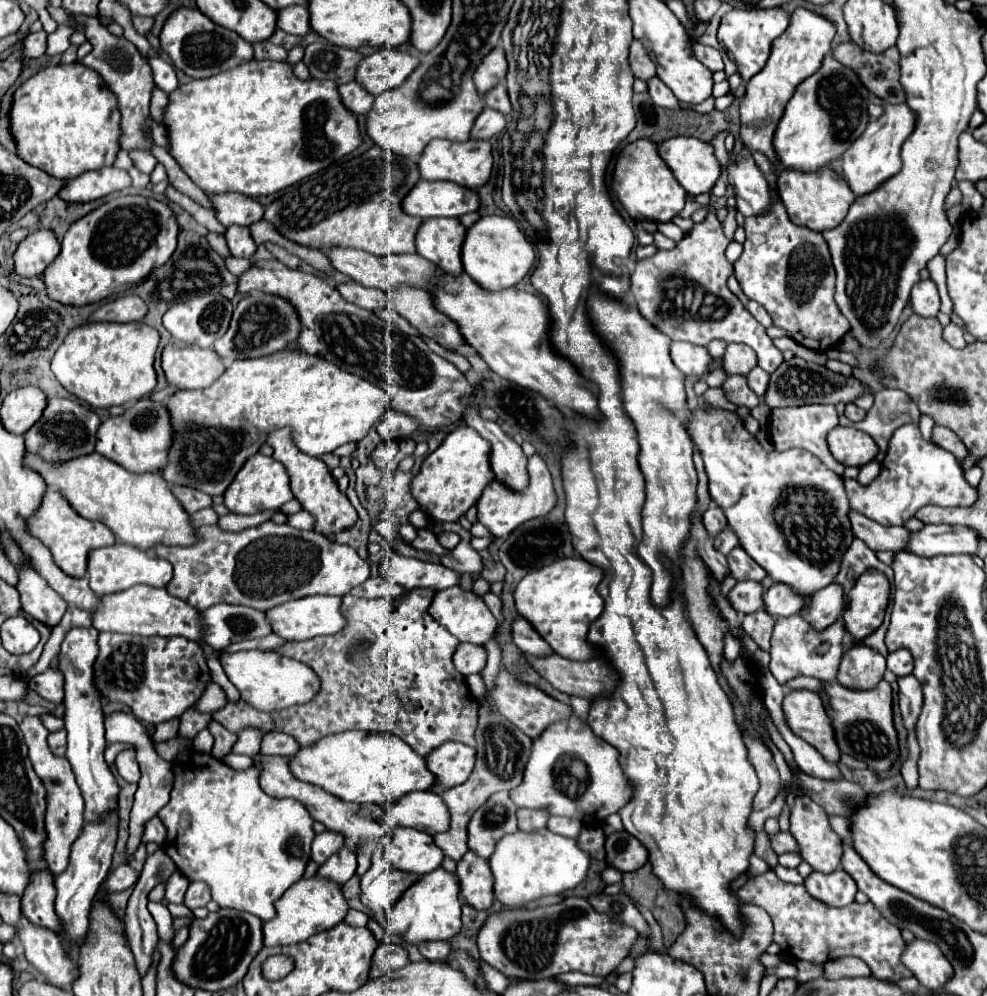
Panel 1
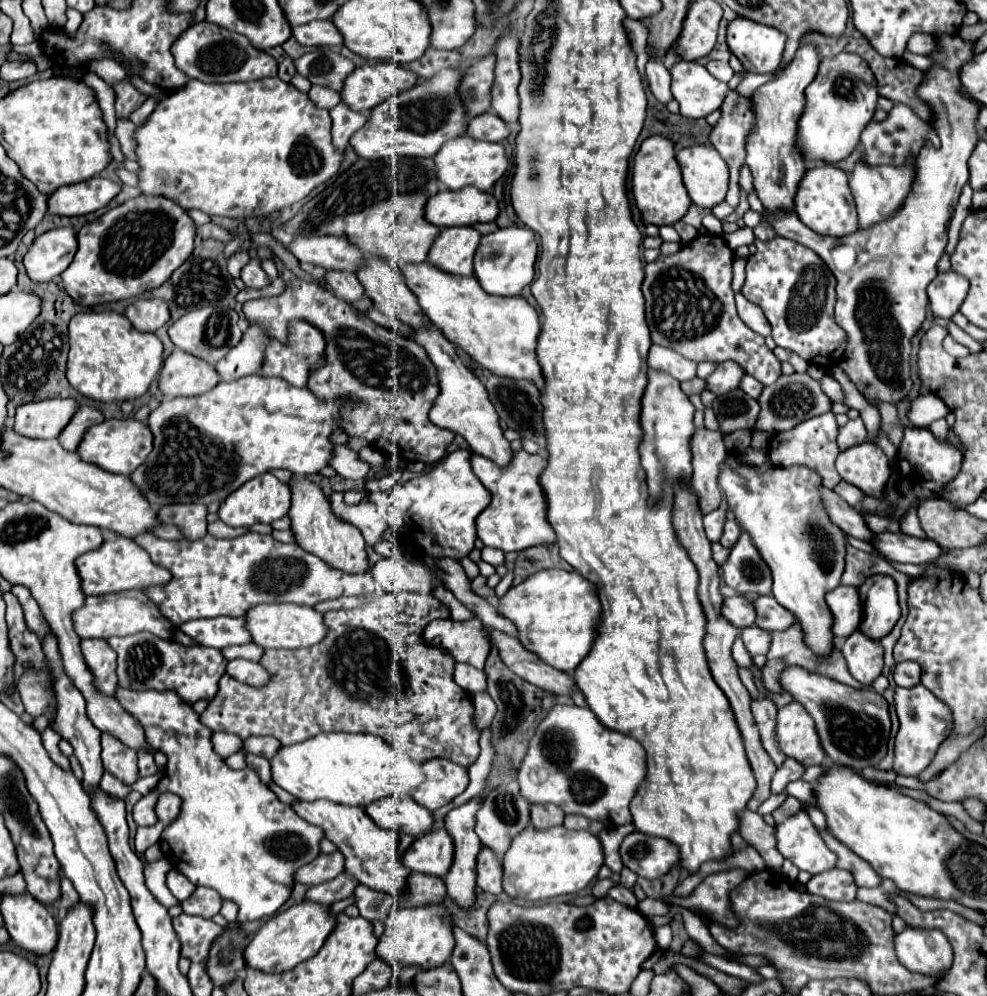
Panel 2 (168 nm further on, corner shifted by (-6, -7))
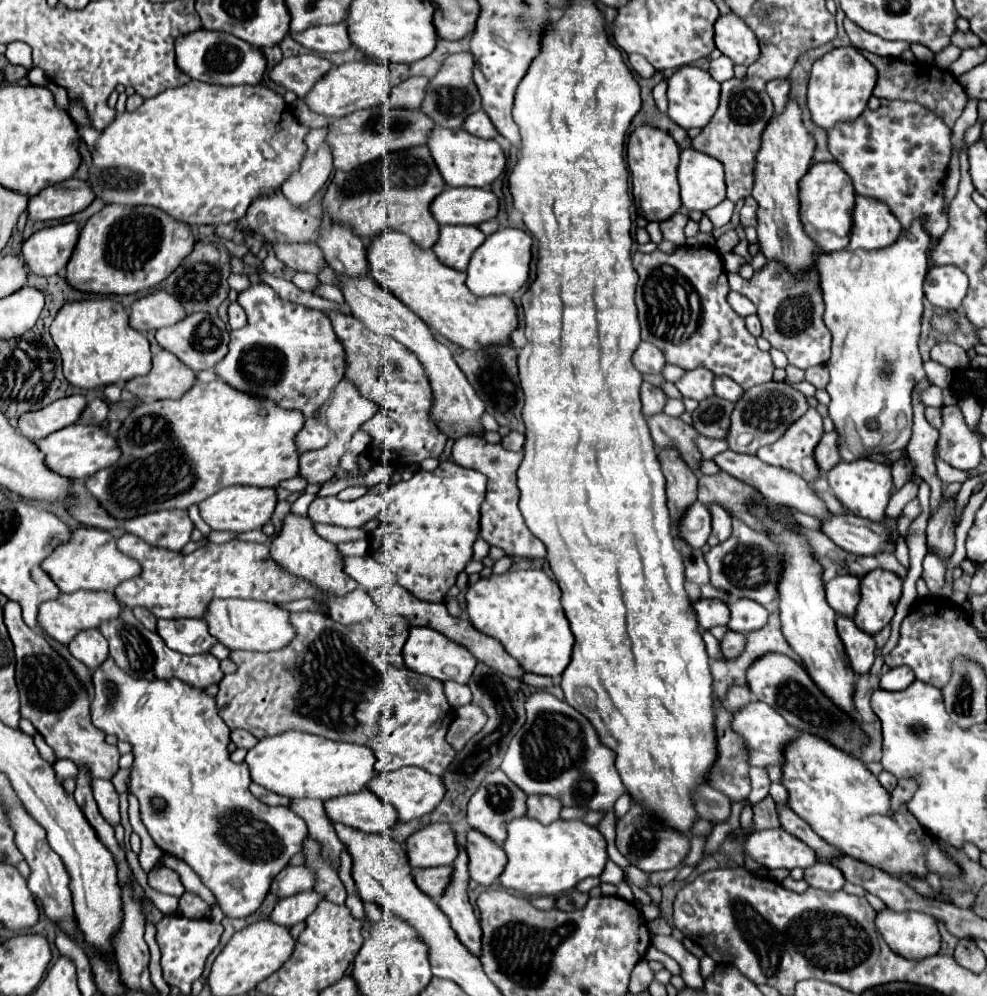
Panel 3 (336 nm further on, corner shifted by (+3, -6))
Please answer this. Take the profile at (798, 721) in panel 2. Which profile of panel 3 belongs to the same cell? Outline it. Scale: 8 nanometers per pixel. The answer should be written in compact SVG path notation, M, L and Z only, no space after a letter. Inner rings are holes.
M750 702L746 704L744 708L732 712L732 730L744 740L746 748L748 748L748 764L750 766L782 766L784 764L784 756L782 756L782 750L784 746L796 738L800 732L796 728L790 728L782 716L778 716L768 704L764 702Z

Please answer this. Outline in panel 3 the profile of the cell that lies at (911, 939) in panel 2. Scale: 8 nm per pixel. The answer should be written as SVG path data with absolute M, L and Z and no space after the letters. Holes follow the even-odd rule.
M884 908L876 912L876 928L886 944L904 958L922 960L940 950L936 920L928 914L892 912L890 908Z

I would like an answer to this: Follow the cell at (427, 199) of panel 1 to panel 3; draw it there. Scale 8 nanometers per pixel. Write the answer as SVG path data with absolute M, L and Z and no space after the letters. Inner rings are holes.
M446 188L432 202L432 216L440 224L480 224L496 218L500 202L492 190Z

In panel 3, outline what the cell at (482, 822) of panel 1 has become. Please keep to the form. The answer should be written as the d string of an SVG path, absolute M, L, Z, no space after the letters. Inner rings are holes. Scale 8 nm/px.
M494 770L486 776L486 780L468 802L468 824L490 836L494 842L502 844L506 840L508 822L526 814L526 798L528 796L524 796L524 792L520 792L520 788L516 788L516 784L512 784L512 780L508 780L502 770Z

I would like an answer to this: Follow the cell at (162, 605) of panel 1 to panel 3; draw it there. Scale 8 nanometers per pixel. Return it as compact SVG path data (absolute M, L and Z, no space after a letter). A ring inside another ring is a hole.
M70 592L70 594L60 594L56 600L48 600L46 604L40 604L38 608L38 626L42 634L50 636L52 640L60 644L68 644L72 636L76 636L80 630L88 628L98 628L100 622L112 620L120 614L120 604L116 602L114 594L108 592Z

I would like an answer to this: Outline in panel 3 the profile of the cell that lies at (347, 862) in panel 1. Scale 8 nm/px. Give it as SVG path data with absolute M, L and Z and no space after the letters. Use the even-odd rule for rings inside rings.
M308 890L308 892L300 892L298 896L290 896L290 898L284 898L280 900L274 910L270 912L268 920L278 924L278 926L284 926L284 928L292 928L294 924L306 920L308 914L314 912L316 904L322 900L320 894L316 894L314 890Z

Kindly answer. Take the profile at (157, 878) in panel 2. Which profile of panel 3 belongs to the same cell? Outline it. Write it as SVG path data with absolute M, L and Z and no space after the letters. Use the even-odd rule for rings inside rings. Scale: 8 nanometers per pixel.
M94 780L92 782L92 792L94 792L94 800L96 800L100 814L104 816L106 822L110 822L112 826L120 822L120 814L118 814L118 794L112 786L110 780Z

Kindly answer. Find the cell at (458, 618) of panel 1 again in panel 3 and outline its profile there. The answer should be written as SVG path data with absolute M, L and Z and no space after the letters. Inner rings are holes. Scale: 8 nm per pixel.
M410 628L410 636L402 650L402 656L406 668L410 668L412 672L436 678L440 682L454 680L458 684L466 684L478 664L478 660L466 648L460 648L460 644L444 638L444 634L434 632L432 628Z

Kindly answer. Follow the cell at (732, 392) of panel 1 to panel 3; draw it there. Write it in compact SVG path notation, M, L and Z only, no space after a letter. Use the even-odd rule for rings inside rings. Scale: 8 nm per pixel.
M710 396L698 402L698 408L692 412L692 426L698 434L706 438L726 438L730 428L730 414L734 404L718 396Z

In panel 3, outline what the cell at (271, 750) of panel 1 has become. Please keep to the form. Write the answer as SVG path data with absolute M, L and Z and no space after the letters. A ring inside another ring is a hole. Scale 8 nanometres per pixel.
M232 730L232 732L230 732L230 738L232 738L232 742L234 742L238 748L246 748L246 750L250 750L252 744L258 742L256 738L250 736L250 732L244 732L244 730Z

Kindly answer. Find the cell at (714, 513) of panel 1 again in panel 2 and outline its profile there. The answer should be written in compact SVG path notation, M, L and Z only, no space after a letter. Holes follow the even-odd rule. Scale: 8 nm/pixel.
M721 505L719 509L715 509L713 513L707 513L703 517L703 527L705 527L705 533L707 533L709 541L719 541L721 539L725 517L727 517L727 505Z

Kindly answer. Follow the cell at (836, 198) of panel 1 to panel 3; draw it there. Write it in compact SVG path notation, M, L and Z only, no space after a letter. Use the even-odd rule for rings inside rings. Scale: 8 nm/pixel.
M814 162L806 176L800 180L800 214L808 236L826 252L844 250L850 242L852 212L854 212L854 186L850 176L836 162Z

